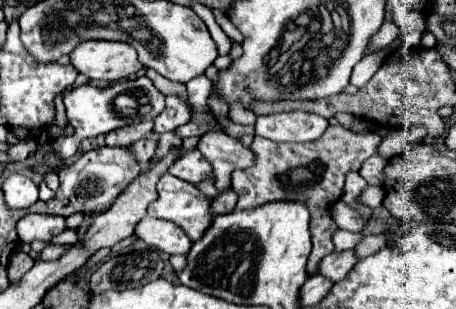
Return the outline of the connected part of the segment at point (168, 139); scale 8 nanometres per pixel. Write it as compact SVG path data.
M165 132L159 136L159 143L155 152L154 159L150 161L150 166L155 164L158 158L168 154L170 149L175 147L180 147L182 145L182 139L172 132Z

